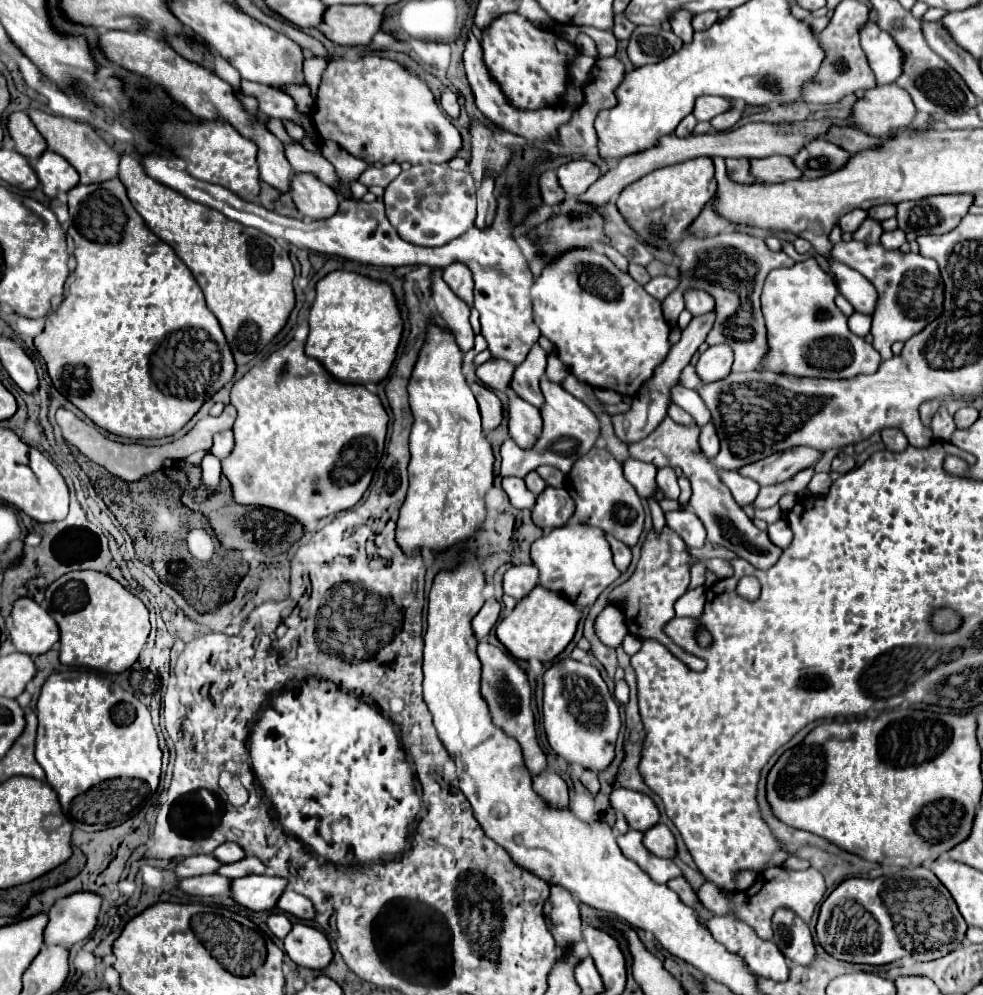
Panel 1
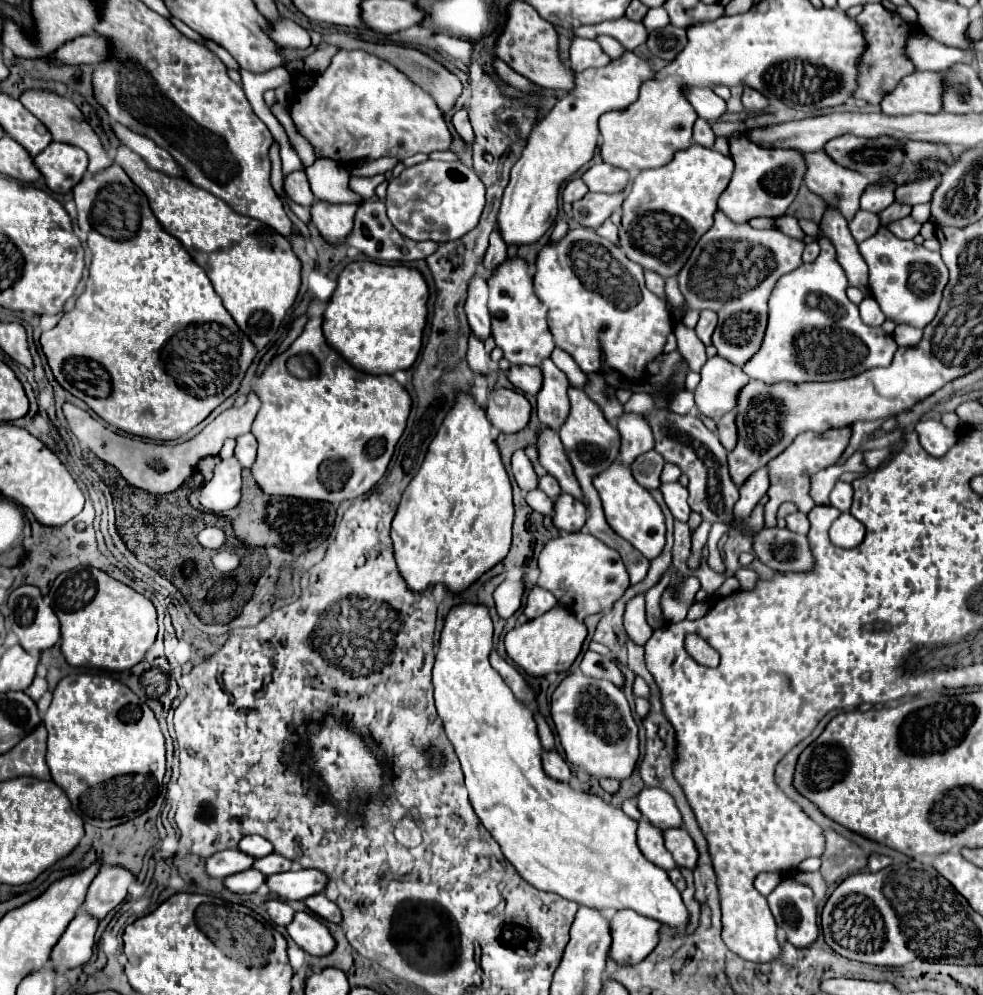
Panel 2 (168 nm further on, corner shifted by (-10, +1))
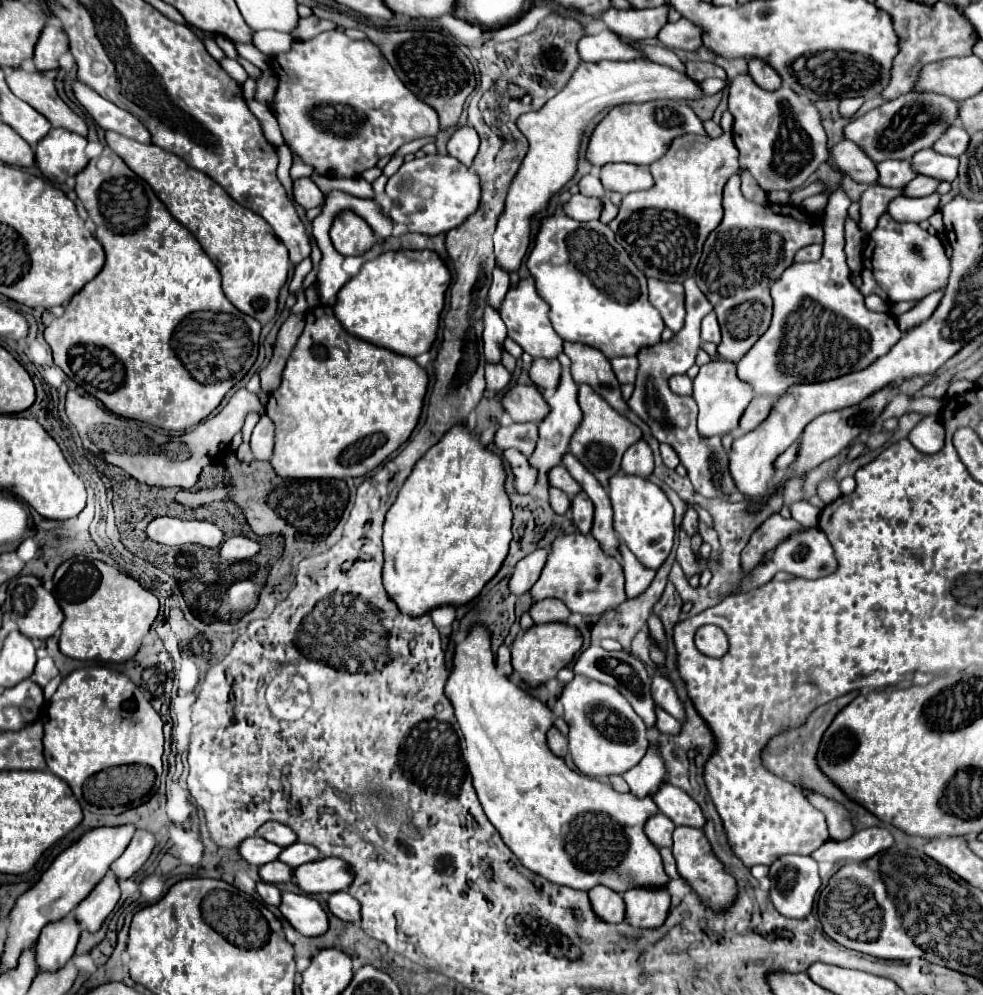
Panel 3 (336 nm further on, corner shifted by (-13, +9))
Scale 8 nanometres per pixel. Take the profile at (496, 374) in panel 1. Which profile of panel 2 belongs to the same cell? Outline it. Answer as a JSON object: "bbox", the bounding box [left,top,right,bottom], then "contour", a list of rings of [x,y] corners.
{"bbox":[506,365,542,395],"contour":[[[512,365],[506,375],[508,375],[508,381],[516,389],[520,389],[522,393],[528,393],[528,395],[536,395],[538,387],[542,385],[542,373],[538,371],[538,367],[530,367],[530,365],[516,367],[516,365]]]}

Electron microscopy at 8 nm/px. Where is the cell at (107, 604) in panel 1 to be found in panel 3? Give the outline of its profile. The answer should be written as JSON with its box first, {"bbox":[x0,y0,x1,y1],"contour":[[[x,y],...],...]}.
{"bbox":[53,557,159,663],"contour":[[[73,557],[59,565],[53,581],[53,595],[65,613],[59,637],[59,651],[65,657],[97,663],[125,663],[137,653],[159,611],[159,601],[153,593],[143,589],[127,573],[85,557]]]}

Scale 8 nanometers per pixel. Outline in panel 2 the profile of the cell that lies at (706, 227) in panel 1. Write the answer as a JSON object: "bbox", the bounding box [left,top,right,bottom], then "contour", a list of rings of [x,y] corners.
{"bbox":[718,137,806,223],"contour":[[[738,137],[730,141],[730,157],[734,161],[734,173],[718,199],[718,209],[724,211],[724,215],[734,223],[748,223],[754,217],[782,217],[788,205],[794,201],[798,187],[802,185],[802,175],[806,171],[802,155],[796,151],[760,149],[748,139]]]}

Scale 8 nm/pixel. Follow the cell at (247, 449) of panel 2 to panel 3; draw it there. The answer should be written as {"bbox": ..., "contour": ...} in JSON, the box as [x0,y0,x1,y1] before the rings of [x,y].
{"bbox":[251,415,275,461],"contour":[[[263,415],[251,435],[251,449],[255,459],[269,461],[273,455],[273,445],[275,445],[275,425],[267,415]]]}

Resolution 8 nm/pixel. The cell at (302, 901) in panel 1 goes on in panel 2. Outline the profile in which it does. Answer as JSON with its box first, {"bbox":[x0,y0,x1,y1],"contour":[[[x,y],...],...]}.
{"bbox":[304,893,342,923],"contour":[[[318,893],[318,895],[310,895],[304,899],[304,905],[314,911],[318,917],[326,919],[326,921],[332,921],[332,923],[340,923],[342,915],[340,915],[340,909],[326,899],[324,893]]]}

